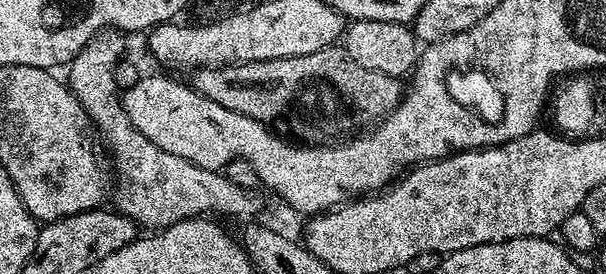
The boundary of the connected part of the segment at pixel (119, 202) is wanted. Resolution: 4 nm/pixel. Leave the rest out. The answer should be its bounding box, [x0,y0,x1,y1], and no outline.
[68,30,262,232]

